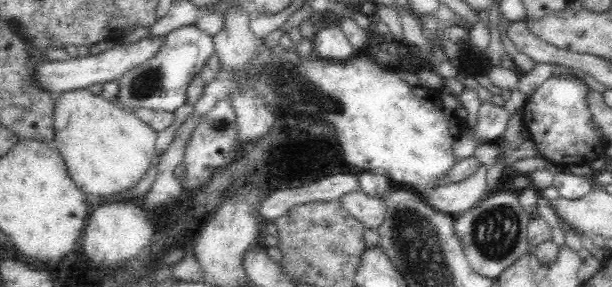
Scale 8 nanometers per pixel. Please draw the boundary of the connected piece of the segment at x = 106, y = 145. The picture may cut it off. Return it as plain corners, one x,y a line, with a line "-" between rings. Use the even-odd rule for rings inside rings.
88,88
53,93
53,147
63,156
72,180
87,196
111,197
134,186
144,177
155,155
157,132
143,123
132,111
117,106
112,99
93,94

